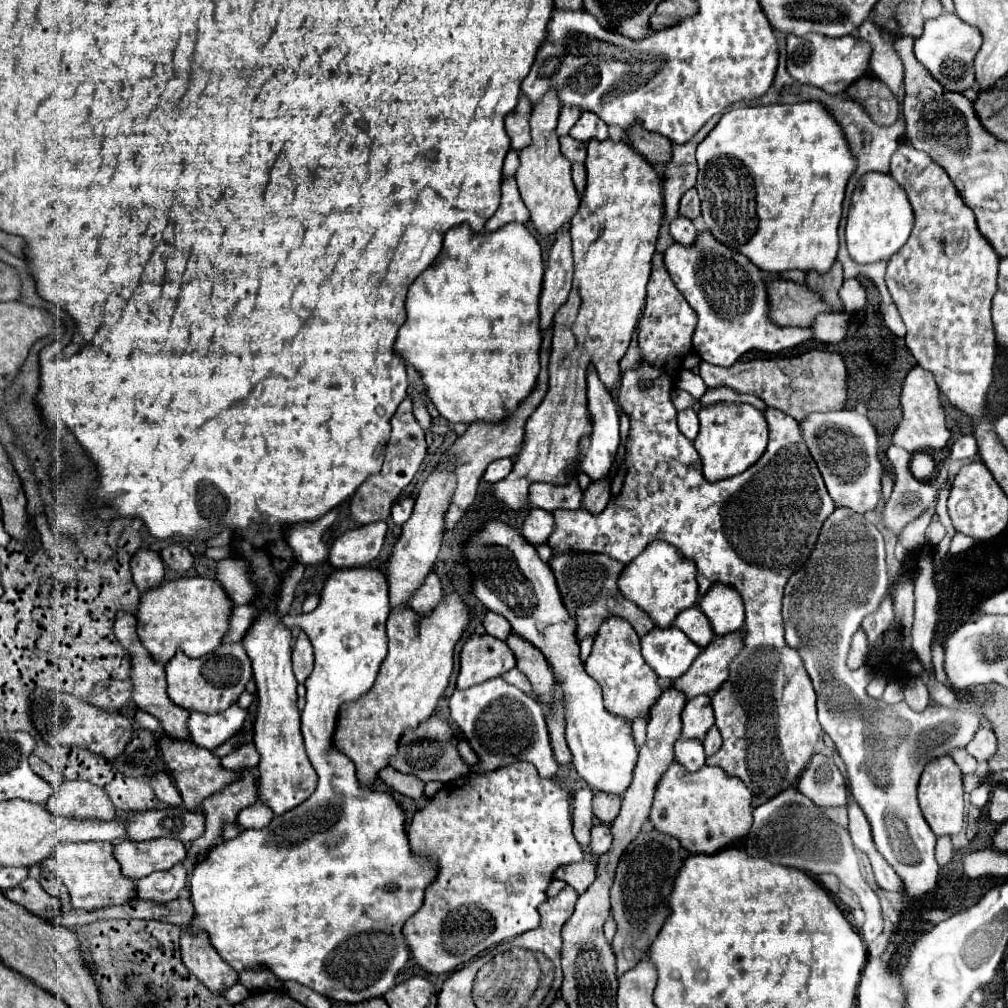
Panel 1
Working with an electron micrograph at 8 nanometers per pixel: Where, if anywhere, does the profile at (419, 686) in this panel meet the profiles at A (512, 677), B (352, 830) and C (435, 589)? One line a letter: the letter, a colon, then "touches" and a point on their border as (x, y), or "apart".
A: apart
B: touches (357, 699)
C: touches (429, 610)

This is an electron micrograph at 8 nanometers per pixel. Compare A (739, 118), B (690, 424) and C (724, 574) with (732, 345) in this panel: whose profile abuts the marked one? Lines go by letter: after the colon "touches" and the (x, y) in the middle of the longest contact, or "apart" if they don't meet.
A: touches (735, 251)
B: apart
C: touches (684, 298)

